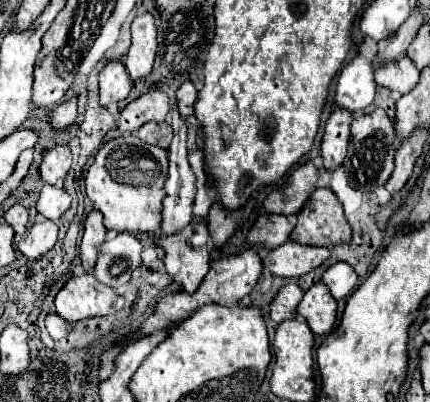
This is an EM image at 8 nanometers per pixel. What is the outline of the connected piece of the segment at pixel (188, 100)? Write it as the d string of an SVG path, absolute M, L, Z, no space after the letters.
M186 81L186 83L180 85L180 89L178 89L178 107L180 107L182 117L194 115L196 97L198 97L198 91L196 91L196 87L194 87L192 81Z

